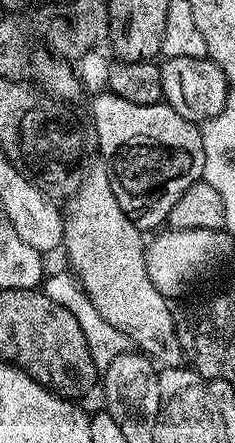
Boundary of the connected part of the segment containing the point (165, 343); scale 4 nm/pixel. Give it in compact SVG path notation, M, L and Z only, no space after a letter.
M92 168L87 177L91 181L89 195L85 197L80 190L85 187L80 187L75 192L73 200L66 204L63 213L62 248L67 249L67 257L71 260L70 268L74 276L89 295L93 307L101 311L101 319L105 319L105 323L113 323L113 327L117 327L117 331L125 334L132 346L138 347L151 358L152 362L160 366L182 366L185 358L181 343L177 339L172 306L167 306L170 305L168 298L164 297L161 291L157 291L157 287L153 287L153 279L149 279L149 271L145 267L144 234L131 222L131 216L123 210L121 203L117 203L117 195L113 195L113 187L106 168Z

